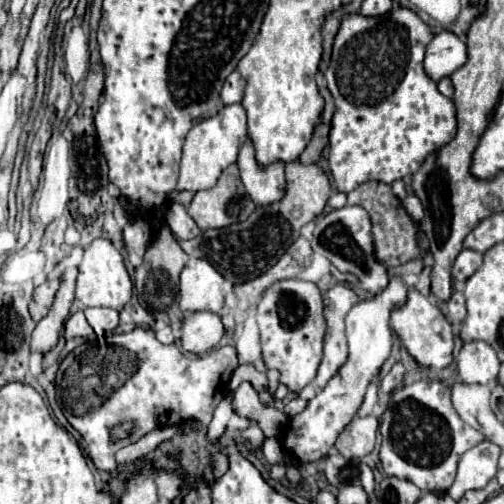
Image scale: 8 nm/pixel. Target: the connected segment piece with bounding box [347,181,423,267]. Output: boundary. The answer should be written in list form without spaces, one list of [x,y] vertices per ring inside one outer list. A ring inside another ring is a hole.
[[[367,181],[353,189],[347,195],[347,205],[359,205],[363,207],[371,217],[371,235],[375,245],[375,259],[381,261],[387,267],[397,267],[407,263],[409,259],[423,257],[423,253],[417,247],[417,225],[407,215],[403,203],[391,193],[391,185],[383,185],[381,181]]]

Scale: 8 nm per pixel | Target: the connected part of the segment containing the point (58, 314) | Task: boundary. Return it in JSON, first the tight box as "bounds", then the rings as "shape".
{"bounds":[31,267,77,353],"shape":[[[77,267],[65,269],[63,283],[57,291],[57,297],[55,297],[55,303],[53,303],[49,315],[43,317],[33,331],[31,351],[49,353],[57,345],[63,323],[71,311],[71,303],[73,303],[73,295],[75,295],[75,279],[77,279]]]}

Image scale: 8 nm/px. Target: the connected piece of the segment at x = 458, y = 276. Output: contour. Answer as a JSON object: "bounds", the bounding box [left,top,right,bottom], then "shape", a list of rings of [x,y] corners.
{"bounds":[453,249,483,285],"shape":[[[463,249],[459,253],[459,257],[455,259],[455,265],[453,265],[453,283],[455,285],[463,285],[483,263],[483,253],[477,253],[477,251],[471,251],[471,249]]]}

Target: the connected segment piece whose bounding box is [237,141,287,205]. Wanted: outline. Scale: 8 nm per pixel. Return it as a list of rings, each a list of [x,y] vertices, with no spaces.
[[[247,141],[239,151],[237,165],[245,191],[255,201],[255,205],[271,205],[285,197],[285,165],[275,163],[267,169],[259,169],[255,161],[255,149],[251,149],[251,141]]]

